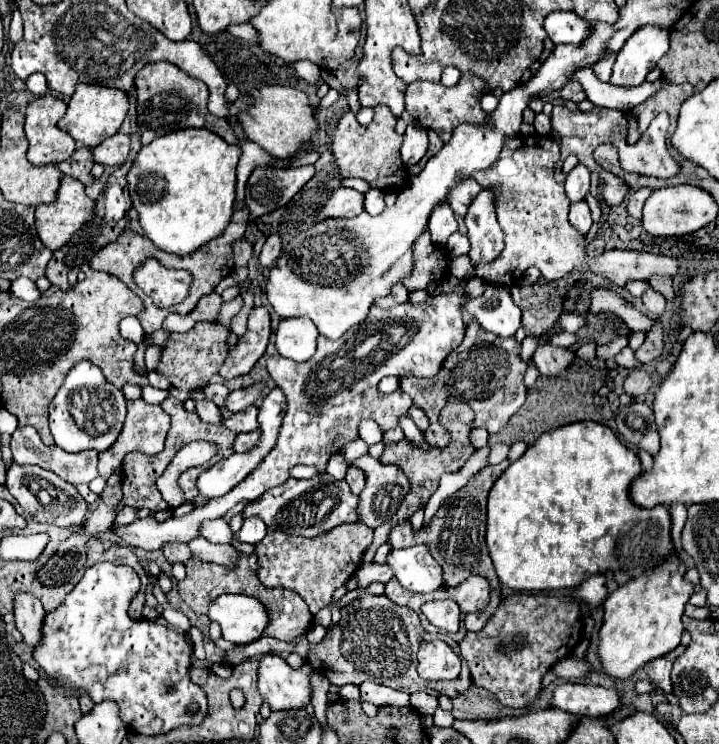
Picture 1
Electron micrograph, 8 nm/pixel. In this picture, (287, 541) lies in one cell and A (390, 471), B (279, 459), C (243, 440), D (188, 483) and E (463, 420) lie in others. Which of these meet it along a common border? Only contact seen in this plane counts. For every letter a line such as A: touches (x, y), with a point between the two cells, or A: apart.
A: touches (365, 525)
B: apart
C: apart
D: apart
E: touches (367, 547)

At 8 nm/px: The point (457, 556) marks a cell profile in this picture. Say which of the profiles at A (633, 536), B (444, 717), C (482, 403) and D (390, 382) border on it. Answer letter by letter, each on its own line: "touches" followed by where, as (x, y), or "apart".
A: touches (485, 526)
B: apart
C: apart
D: apart

